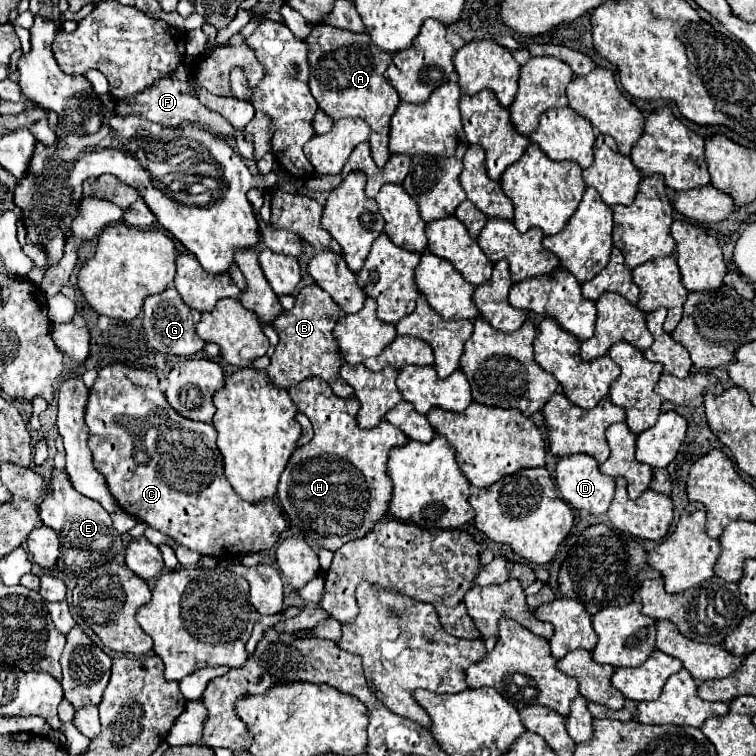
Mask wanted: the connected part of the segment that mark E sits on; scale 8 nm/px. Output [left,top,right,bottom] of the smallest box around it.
[39,470,125,578]

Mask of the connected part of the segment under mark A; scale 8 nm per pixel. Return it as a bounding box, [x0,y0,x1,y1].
[307,24,399,168]

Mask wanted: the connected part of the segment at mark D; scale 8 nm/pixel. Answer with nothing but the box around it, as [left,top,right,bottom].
[555,454,615,514]

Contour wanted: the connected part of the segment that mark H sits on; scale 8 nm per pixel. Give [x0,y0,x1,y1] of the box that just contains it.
[277,376,409,552]

